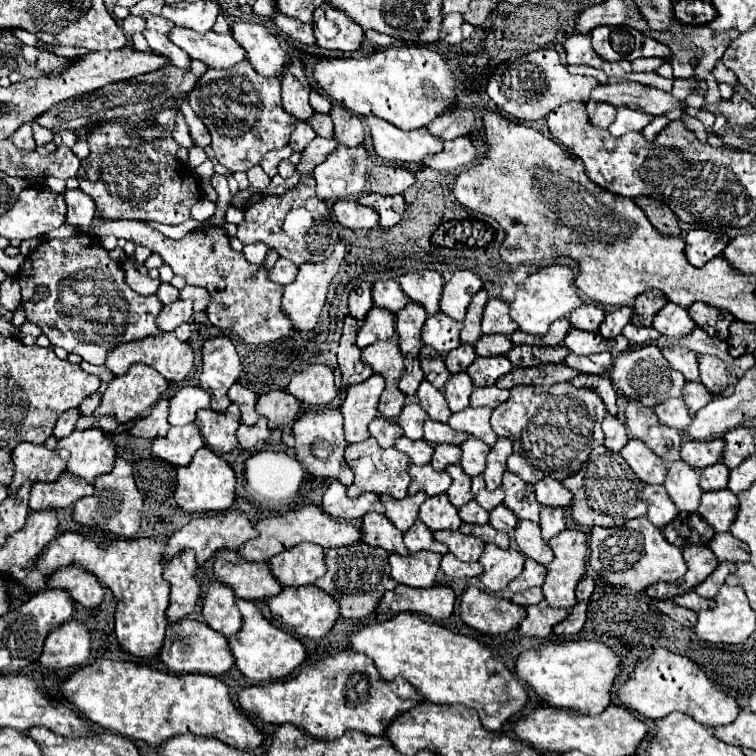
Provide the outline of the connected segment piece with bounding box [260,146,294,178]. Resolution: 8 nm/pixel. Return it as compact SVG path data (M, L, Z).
M286 146L286 148L282 148L282 150L272 150L272 152L268 152L264 158L262 158L262 162L260 162L260 166L266 170L266 174L270 176L270 178L274 178L276 174L278 174L278 164L282 162L282 160L288 160L290 156L292 156L292 148L290 146Z

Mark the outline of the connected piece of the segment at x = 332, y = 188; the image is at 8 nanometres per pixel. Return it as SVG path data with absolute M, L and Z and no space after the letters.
M338 146L322 164L314 168L316 194L324 200L358 198L366 186L368 150L360 146Z

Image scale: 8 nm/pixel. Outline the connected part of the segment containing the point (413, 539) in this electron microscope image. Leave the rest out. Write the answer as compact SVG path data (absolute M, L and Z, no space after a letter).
M416 520L414 526L410 526L404 532L404 544L410 552L420 552L420 550L432 550L440 554L448 552L448 546L444 546L442 542L436 542L432 536L432 530L420 520Z

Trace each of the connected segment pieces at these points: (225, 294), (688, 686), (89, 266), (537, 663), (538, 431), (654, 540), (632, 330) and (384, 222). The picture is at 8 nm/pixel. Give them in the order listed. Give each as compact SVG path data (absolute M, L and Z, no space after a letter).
M96 216L92 220L92 234L98 238L114 234L116 238L134 240L136 244L144 244L152 252L160 254L166 264L174 270L174 274L186 276L188 284L202 286L210 292L210 304L206 314L210 322L222 330L232 330L248 344L268 344L287 338L294 330L288 316L280 310L280 296L284 294L284 286L276 284L268 278L276 260L280 258L276 250L268 250L266 260L258 266L252 266L242 252L232 250L230 238L224 228L218 226L202 226L198 230L188 232L180 240L166 238L164 234L148 228L144 222L136 220L108 220Z
M656 648L636 664L636 676L630 676L618 688L618 698L626 708L640 712L640 716L650 720L664 718L670 712L684 712L706 726L730 724L736 720L736 700L718 690L696 662L666 648Z
M76 234L66 240L44 240L22 264L18 274L22 288L22 304L26 318L40 326L40 330L50 338L52 346L62 346L68 352L82 356L90 364L102 366L108 350L116 348L122 342L140 340L146 336L160 334L156 326L156 316L162 310L162 302L152 296L142 296L126 284L126 274L120 262L108 256L108 250L98 244L90 234Z
M590 640L546 642L538 650L526 650L516 660L516 674L544 704L554 708L572 708L582 714L600 714L610 704L610 688L620 674L620 658L604 644Z
M570 382L554 386L514 386L510 390L508 402L494 408L490 424L498 436L506 436L514 444L514 452L508 456L508 470L516 472L516 476L520 476L524 482L536 484L544 476L564 480L580 470L580 466L588 460L588 454L596 446L604 444L604 432L600 428L604 414L604 402L596 398L596 392L588 388L576 388Z
M646 516L632 518L618 528L592 528L590 536L590 566L612 586L626 586L636 592L646 590L656 582L680 580L686 572L682 550L670 544L662 530L648 522Z
M632 322L622 330L622 334L630 340L630 344L640 344L640 342L646 342L646 340L660 338L660 332L656 332L652 326L640 328L640 326L634 326Z
M364 194L360 198L360 204L364 206L372 206L378 214L380 214L380 226L384 228L390 228L390 226L396 226L402 216L404 216L404 210L406 210L406 200L404 196L384 196L384 194Z

